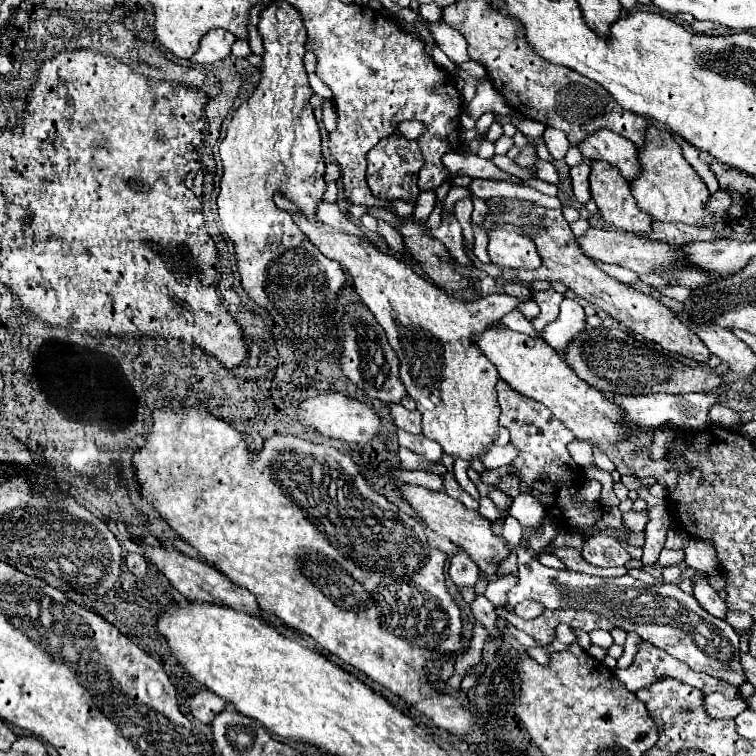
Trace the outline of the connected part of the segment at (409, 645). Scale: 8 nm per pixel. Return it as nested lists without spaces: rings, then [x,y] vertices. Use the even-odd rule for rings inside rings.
[[[164,400],[164,406],[154,412],[154,426],[148,430],[148,434],[144,434],[144,446],[140,446],[140,450],[136,450],[136,454],[132,456],[132,462],[136,466],[138,482],[142,488],[140,494],[146,500],[154,502],[154,508],[162,514],[162,518],[168,520],[168,524],[182,536],[182,540],[188,542],[190,546],[194,546],[208,562],[214,564],[216,570],[226,574],[238,586],[250,590],[256,596],[256,600],[264,612],[278,616],[290,628],[302,630],[304,634],[314,638],[320,648],[328,650],[330,654],[338,656],[340,660],[348,662],[350,666],[362,670],[368,678],[386,686],[390,692],[398,694],[402,700],[412,704],[416,710],[420,710],[422,714],[432,718],[436,726],[452,732],[454,736],[460,736],[466,744],[488,744],[486,734],[482,730],[478,730],[476,722],[472,720],[470,710],[462,708],[462,696],[438,694],[428,684],[428,678],[426,678],[426,666],[434,658],[450,658],[450,656],[464,652],[460,610],[444,586],[446,554],[438,548],[428,546],[426,536],[424,536],[424,528],[420,522],[416,522],[412,516],[400,512],[398,506],[394,506],[382,494],[374,492],[368,486],[364,476],[358,474],[358,466],[352,462],[350,456],[344,456],[342,452],[338,452],[334,448],[316,446],[316,444],[306,442],[298,436],[286,436],[286,434],[272,436],[264,444],[260,454],[254,454],[252,448],[244,442],[244,434],[236,432],[230,424],[210,416],[204,410],[204,404],[186,408],[184,412],[174,412],[170,400]]]

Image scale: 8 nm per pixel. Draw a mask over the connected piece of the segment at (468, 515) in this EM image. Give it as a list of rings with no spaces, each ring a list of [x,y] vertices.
[[[408,484],[400,486],[398,490],[400,490],[400,496],[418,512],[420,522],[426,522],[426,526],[432,528],[436,534],[448,538],[458,548],[466,550],[466,554],[476,562],[476,566],[482,572],[496,574],[498,564],[502,560],[506,560],[510,550],[506,548],[506,540],[502,536],[496,536],[490,530],[490,520],[486,520],[484,516],[480,516],[474,510],[468,510],[462,502],[450,498],[446,492],[432,492],[422,486],[408,486]]]

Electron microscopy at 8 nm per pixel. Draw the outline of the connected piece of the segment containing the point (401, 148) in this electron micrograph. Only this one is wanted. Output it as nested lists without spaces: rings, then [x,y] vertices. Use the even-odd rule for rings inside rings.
[[[392,136],[386,140],[380,140],[372,152],[368,152],[368,186],[374,196],[378,198],[416,198],[418,196],[418,172],[424,164],[424,158],[420,154],[420,148],[416,144],[408,144],[402,136]]]

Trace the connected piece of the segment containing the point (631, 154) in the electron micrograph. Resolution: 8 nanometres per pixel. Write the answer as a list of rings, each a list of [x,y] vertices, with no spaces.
[[[600,130],[600,134],[592,134],[592,138],[586,138],[580,144],[580,152],[586,160],[602,160],[618,168],[628,182],[634,182],[642,174],[636,146],[632,146],[632,142],[628,142],[626,138],[612,134],[610,130]]]

